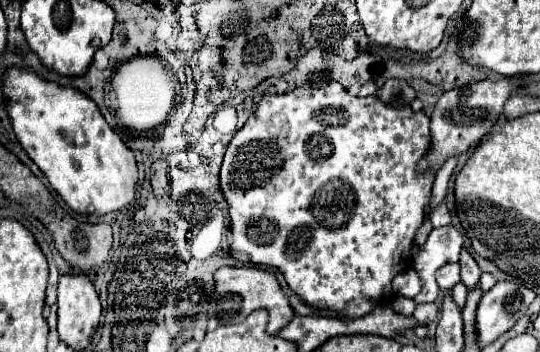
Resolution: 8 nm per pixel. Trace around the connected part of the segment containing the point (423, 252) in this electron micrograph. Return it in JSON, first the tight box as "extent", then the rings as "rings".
{"extent":[412,225,462,303],"rings":[[[452,225],[432,229],[432,233],[428,235],[428,241],[422,247],[418,247],[418,253],[414,255],[414,261],[412,261],[412,269],[418,273],[422,281],[422,289],[414,297],[416,303],[436,301],[440,287],[434,275],[446,263],[459,261],[460,249],[462,249],[462,235]]]}

